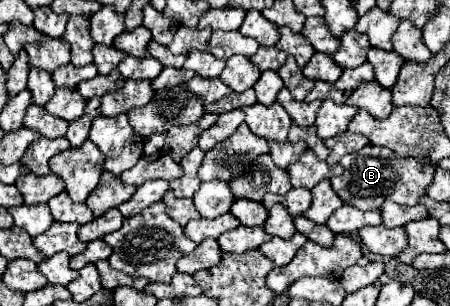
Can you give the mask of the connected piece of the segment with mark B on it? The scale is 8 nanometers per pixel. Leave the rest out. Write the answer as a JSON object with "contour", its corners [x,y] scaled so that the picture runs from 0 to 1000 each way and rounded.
{"contour":[[[818,471],[796,497],[760,510],[756,536],[764,542],[764,562],[756,575],[733,582],[733,601],[769,667],[782,667],[800,686],[844,680],[858,647],[867,647],[880,667],[924,673],[929,647],[947,634],[947,614],[960,595],[964,562],[960,536],[929,529],[916,516],[880,516],[876,497],[867,497],[867,484],[831,471]]]}

